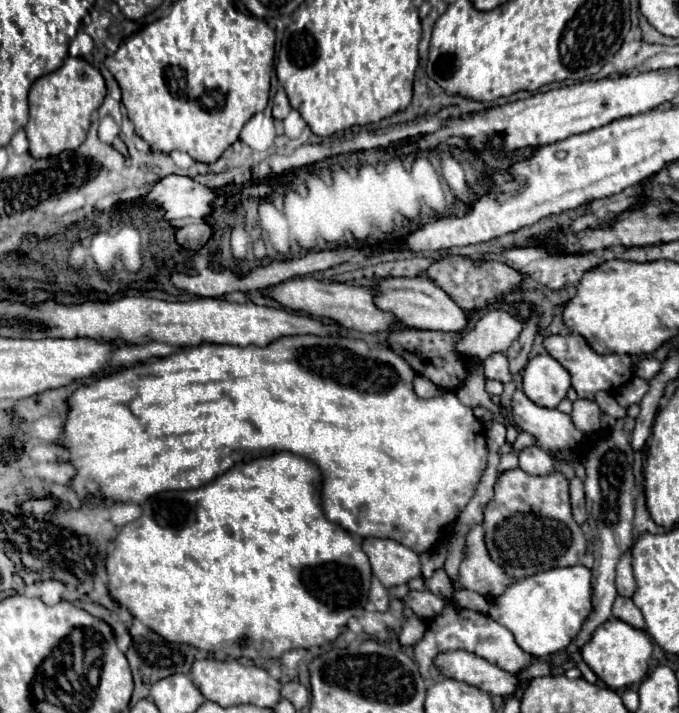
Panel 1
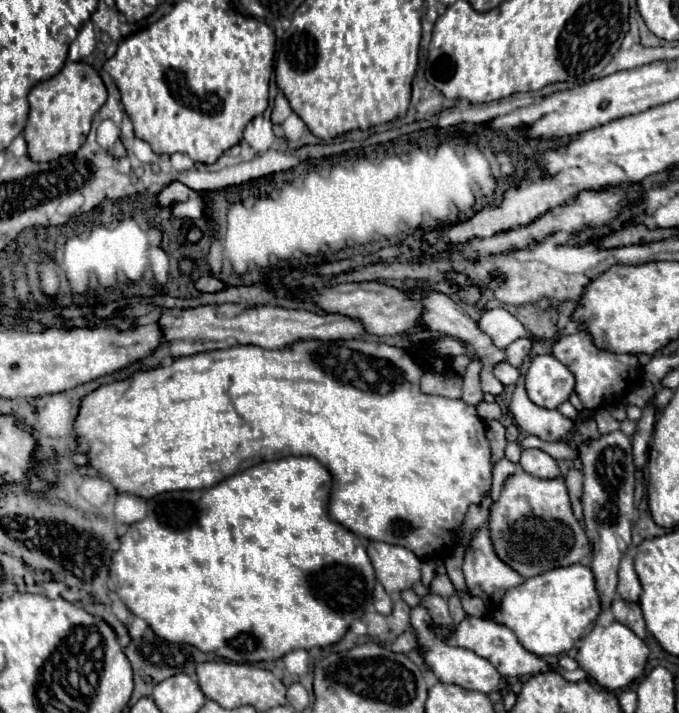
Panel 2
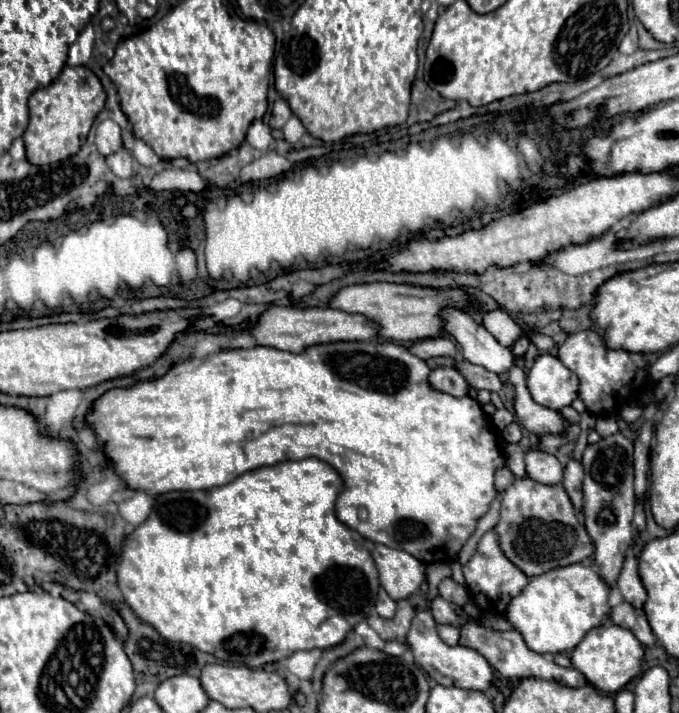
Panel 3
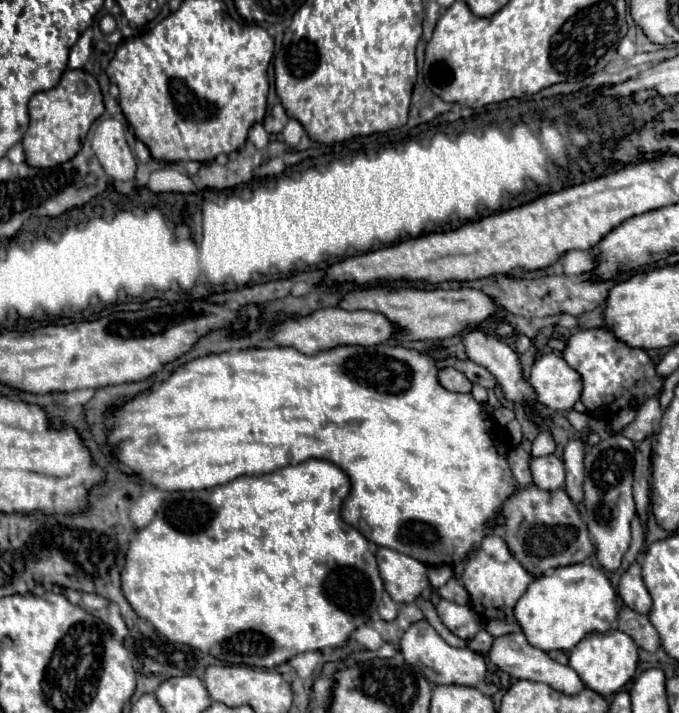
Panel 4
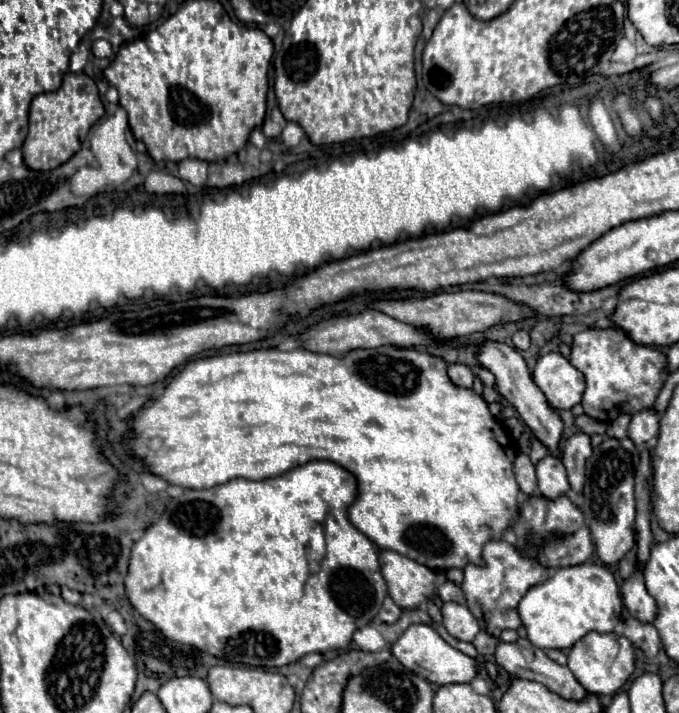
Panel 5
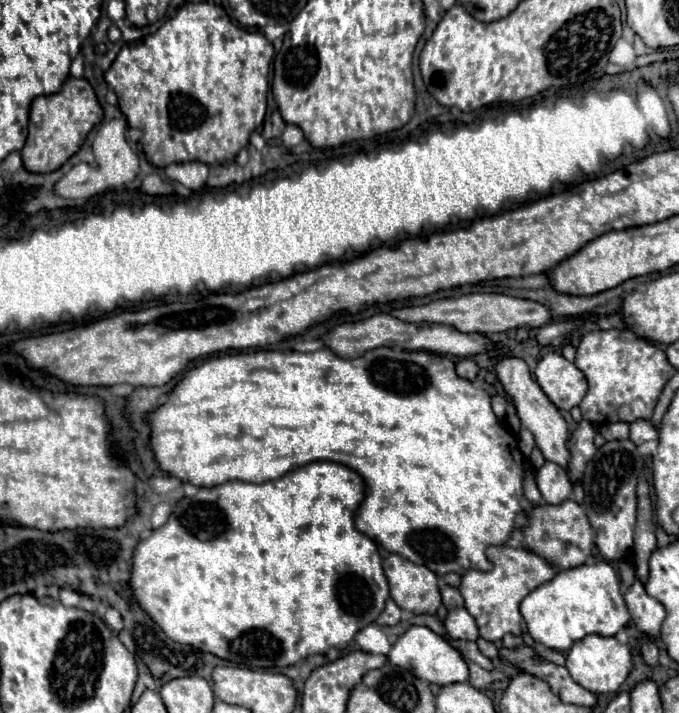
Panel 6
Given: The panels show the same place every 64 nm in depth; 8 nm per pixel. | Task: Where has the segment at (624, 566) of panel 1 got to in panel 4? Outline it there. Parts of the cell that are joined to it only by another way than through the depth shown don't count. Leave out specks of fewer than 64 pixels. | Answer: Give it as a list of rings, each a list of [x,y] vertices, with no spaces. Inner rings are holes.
[[[634,562],[620,578],[620,584],[618,584],[618,596],[620,600],[624,602],[624,606],[632,608],[634,612],[640,612],[640,614],[648,614],[650,608],[652,608],[652,598],[642,582],[642,568],[638,562]]]

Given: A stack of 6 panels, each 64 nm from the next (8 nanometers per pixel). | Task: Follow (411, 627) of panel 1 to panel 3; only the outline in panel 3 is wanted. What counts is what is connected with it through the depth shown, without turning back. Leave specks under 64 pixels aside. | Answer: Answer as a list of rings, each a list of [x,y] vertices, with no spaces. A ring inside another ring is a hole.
[[[386,642],[382,652],[388,656],[404,656],[408,652],[408,646],[406,646],[406,642]]]

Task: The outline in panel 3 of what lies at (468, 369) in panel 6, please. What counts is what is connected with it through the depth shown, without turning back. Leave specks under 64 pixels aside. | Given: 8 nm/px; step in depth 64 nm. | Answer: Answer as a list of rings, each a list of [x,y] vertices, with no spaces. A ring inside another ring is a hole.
[[[438,368],[430,374],[430,384],[446,394],[452,396],[466,396],[470,390],[470,384],[464,380],[464,376],[456,368]]]

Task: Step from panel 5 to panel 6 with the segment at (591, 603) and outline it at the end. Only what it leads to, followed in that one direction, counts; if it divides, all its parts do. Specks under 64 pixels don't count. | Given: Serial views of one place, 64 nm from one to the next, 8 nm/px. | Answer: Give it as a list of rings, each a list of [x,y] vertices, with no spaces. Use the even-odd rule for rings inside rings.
[[[608,562],[558,572],[554,580],[538,586],[522,600],[520,612],[526,620],[528,634],[552,650],[568,650],[588,634],[616,636],[630,624],[630,612],[624,604],[618,576]]]

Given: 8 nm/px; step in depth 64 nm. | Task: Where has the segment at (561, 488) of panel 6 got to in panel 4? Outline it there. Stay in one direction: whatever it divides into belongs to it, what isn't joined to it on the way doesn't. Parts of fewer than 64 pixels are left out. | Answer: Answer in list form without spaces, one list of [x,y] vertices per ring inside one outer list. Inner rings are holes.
[[[554,454],[532,458],[530,462],[534,484],[544,488],[546,492],[554,492],[564,488],[564,464]]]

